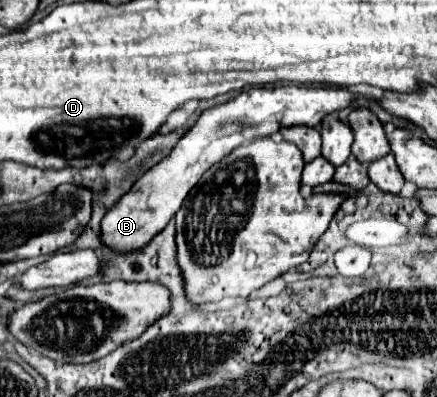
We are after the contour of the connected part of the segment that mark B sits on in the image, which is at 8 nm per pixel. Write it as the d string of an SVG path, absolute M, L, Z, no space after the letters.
M276 86L276 88L246 88L236 98L208 108L200 114L194 126L178 140L172 152L152 166L142 178L134 182L128 194L124 194L116 206L108 210L102 220L102 240L106 246L118 252L140 250L150 238L154 238L170 218L180 210L186 194L198 184L202 174L216 162L228 156L234 148L256 138L266 138L284 126L318 126L326 114L338 114L350 102L354 94L346 88L312 88L312 86Z

